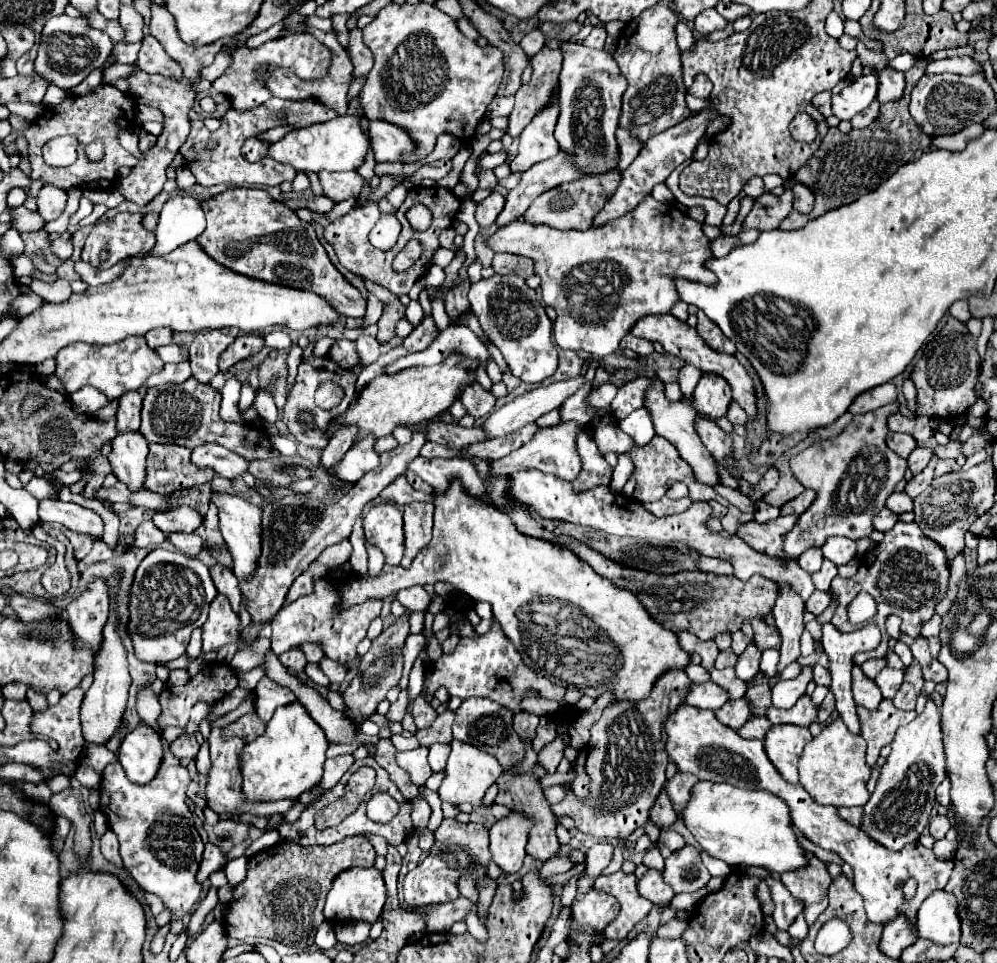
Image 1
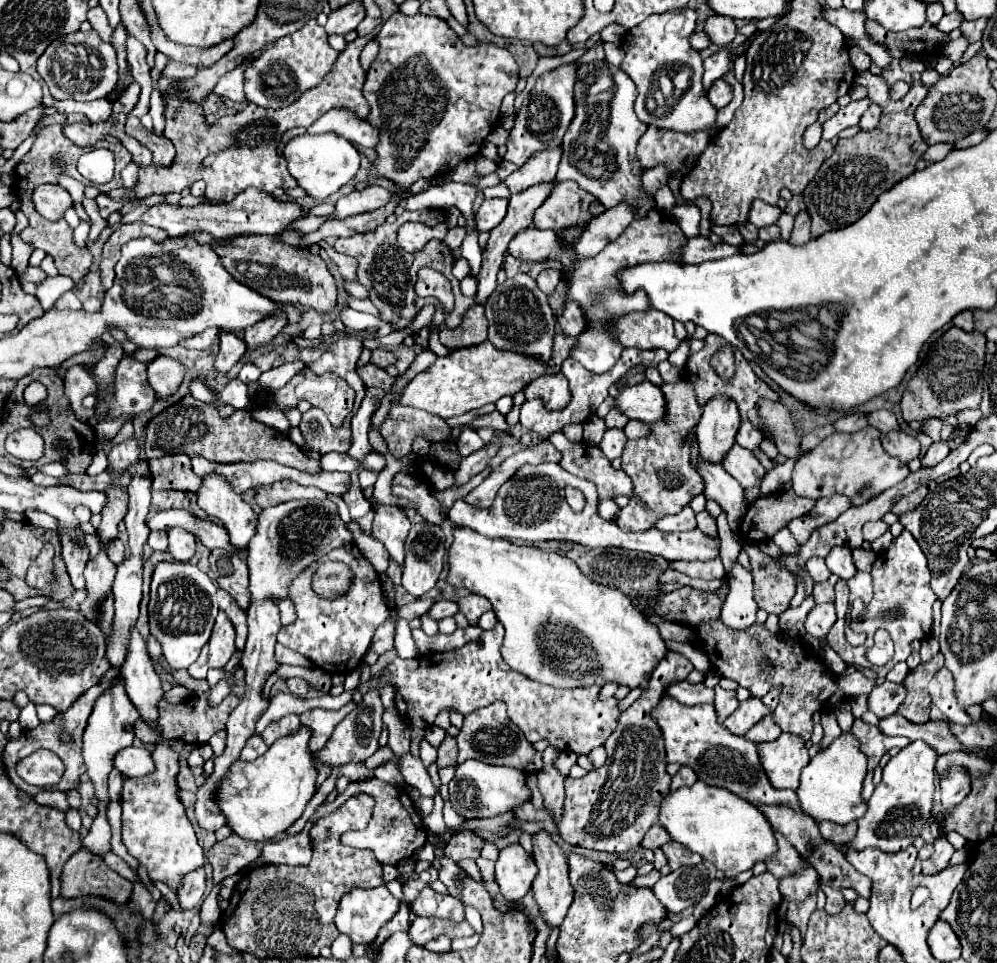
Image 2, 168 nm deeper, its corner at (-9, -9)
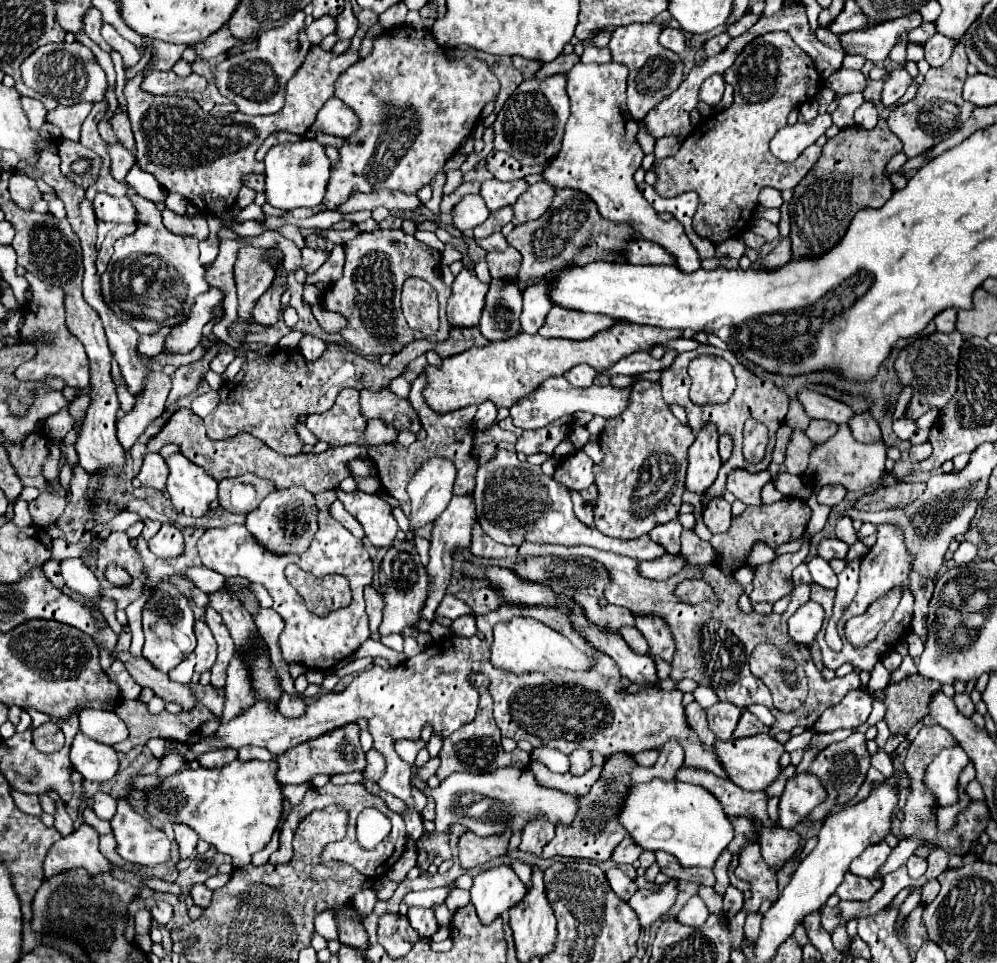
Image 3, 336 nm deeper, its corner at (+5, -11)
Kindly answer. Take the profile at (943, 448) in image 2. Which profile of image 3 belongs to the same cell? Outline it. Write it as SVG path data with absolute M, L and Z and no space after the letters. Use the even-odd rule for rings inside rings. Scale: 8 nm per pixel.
M924 442L924 444L920 444L920 446L912 446L912 448L910 448L910 458L912 458L914 462L926 460L930 454L932 454L932 444L930 444L930 442Z

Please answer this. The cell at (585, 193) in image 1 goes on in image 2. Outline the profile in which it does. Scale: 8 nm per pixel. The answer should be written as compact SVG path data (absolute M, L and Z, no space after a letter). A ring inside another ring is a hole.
M558 182L546 202L536 210L534 226L540 230L586 228L586 224L594 218L590 212L594 202L598 202L596 196L576 186L576 182Z

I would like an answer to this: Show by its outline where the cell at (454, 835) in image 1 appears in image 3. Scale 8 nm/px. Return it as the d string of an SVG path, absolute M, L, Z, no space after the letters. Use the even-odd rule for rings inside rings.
M412 906L412 908L408 908L408 920L420 938L432 938L438 930L438 922L436 922L436 916L432 910Z

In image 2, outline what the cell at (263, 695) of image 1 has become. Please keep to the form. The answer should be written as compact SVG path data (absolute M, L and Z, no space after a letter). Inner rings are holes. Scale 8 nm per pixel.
M288 714L288 716L284 716L284 718L276 720L276 722L270 722L266 726L266 730L262 732L262 738L270 746L276 738L282 738L284 734L290 734L292 730L298 730L298 726L300 726L298 714Z

